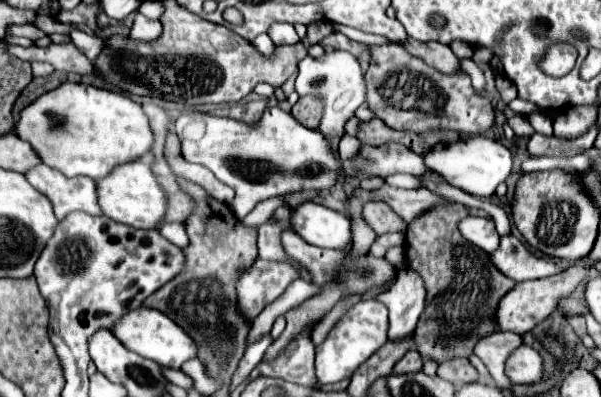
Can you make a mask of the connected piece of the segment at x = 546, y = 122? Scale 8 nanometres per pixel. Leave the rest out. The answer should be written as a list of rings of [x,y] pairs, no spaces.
[[[533,111],[527,117],[529,117],[529,123],[535,127],[537,133],[543,133],[543,135],[551,135],[553,133],[553,119],[549,115]]]

